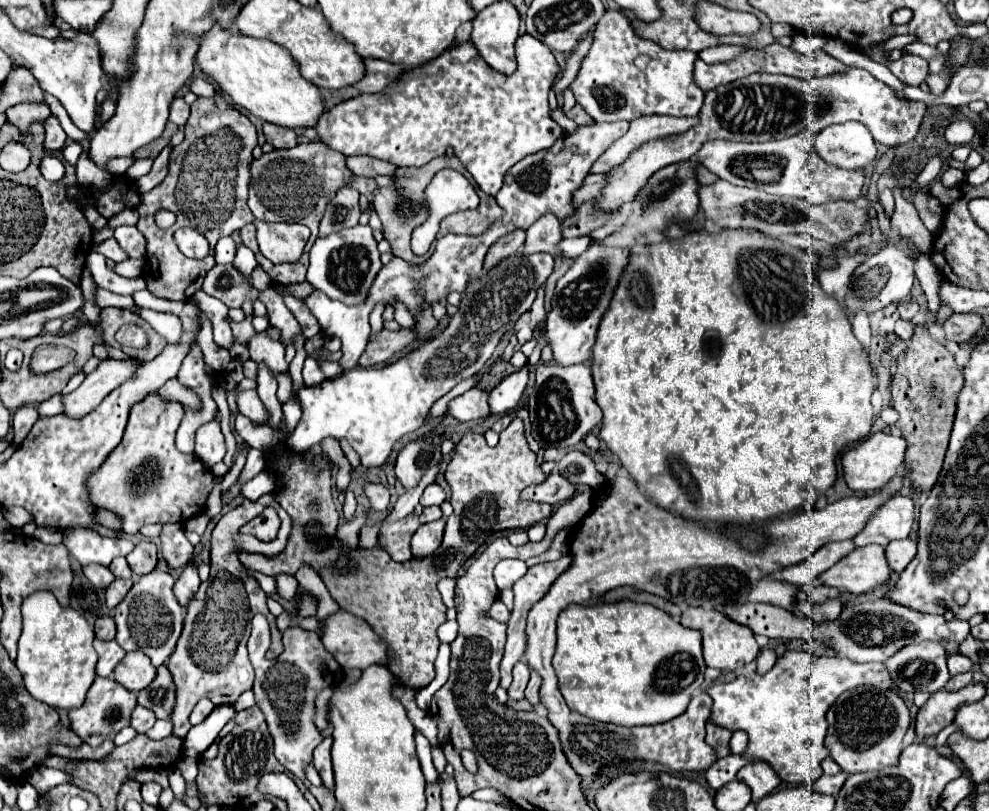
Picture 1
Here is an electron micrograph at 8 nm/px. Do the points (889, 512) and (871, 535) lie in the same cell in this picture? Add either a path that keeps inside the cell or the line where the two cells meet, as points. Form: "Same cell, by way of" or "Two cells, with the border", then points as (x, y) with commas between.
Same cell, by way of (878, 522)

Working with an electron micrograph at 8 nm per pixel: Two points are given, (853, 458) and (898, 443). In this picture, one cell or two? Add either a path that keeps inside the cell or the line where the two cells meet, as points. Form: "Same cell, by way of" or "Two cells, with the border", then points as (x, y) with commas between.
Same cell, by way of (875, 454)

